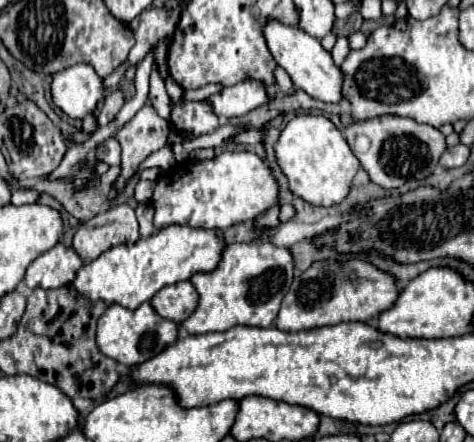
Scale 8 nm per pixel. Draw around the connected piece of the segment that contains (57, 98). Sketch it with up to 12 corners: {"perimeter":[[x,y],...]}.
{"perimeter":[[72,65],[52,79],[52,101],[84,119],[104,99],[92,65]]}

